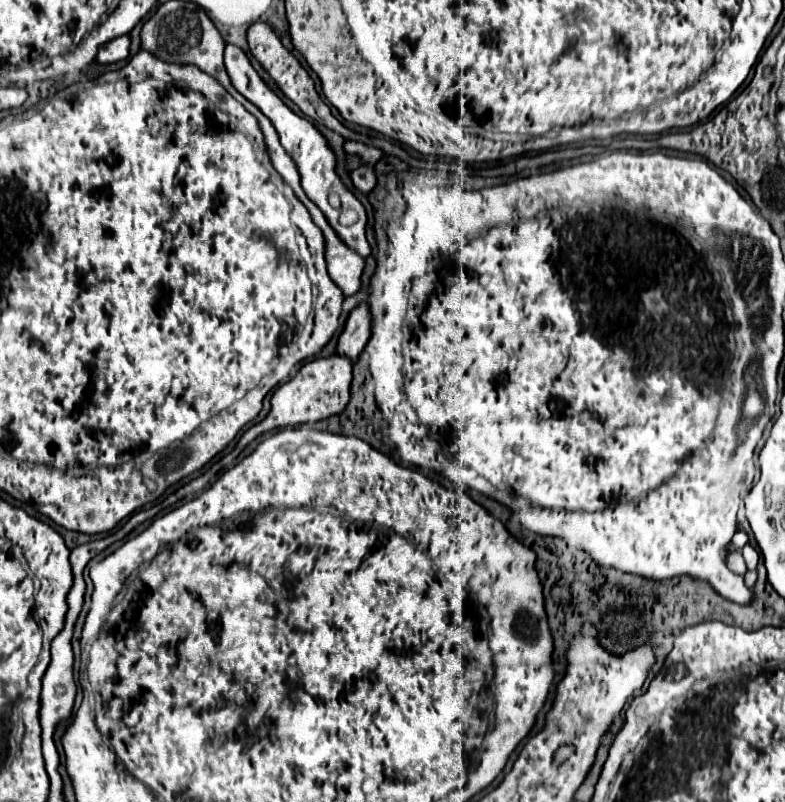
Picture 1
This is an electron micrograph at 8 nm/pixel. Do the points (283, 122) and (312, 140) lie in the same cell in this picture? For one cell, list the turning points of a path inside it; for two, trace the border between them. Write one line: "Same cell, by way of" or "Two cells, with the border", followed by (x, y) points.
Same cell, by way of (298, 131)

